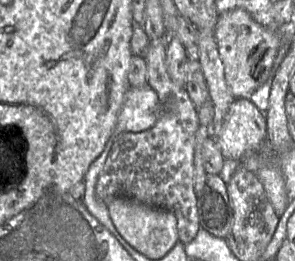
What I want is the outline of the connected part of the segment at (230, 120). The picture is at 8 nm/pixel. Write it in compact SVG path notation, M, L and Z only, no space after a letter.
M235 99L219 135L214 138L224 159L241 160L265 146L265 115L249 99Z

